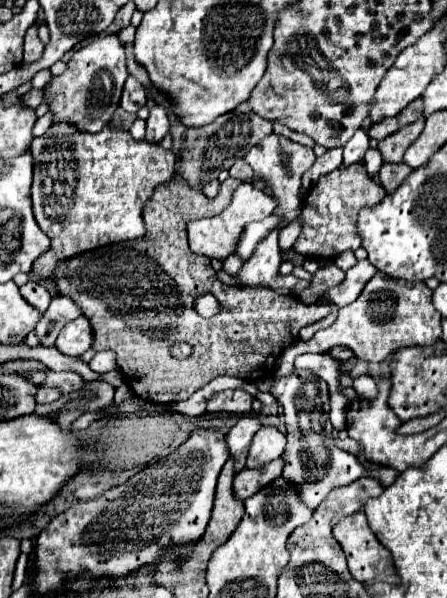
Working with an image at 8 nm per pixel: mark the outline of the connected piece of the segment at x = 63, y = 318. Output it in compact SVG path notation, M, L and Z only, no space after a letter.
M56 295L48 307L48 311L42 315L42 321L36 325L36 335L40 339L40 345L54 345L58 333L62 327L82 315L82 309L66 295Z

